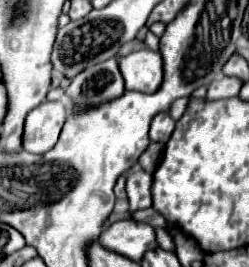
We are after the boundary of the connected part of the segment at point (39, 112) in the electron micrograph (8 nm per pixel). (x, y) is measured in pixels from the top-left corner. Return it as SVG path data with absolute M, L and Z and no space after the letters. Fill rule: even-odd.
M64 101L40 103L26 117L22 149L34 155L50 151L58 141L66 117L68 117L68 107L64 105Z

